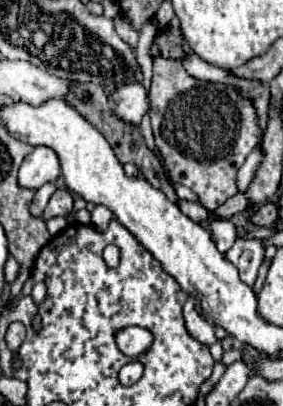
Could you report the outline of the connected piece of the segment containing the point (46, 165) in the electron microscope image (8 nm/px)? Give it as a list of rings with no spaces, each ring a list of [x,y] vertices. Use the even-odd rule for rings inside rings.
[[[35,147],[19,167],[19,185],[27,189],[39,189],[45,183],[57,181],[61,173],[57,153],[49,147]]]

